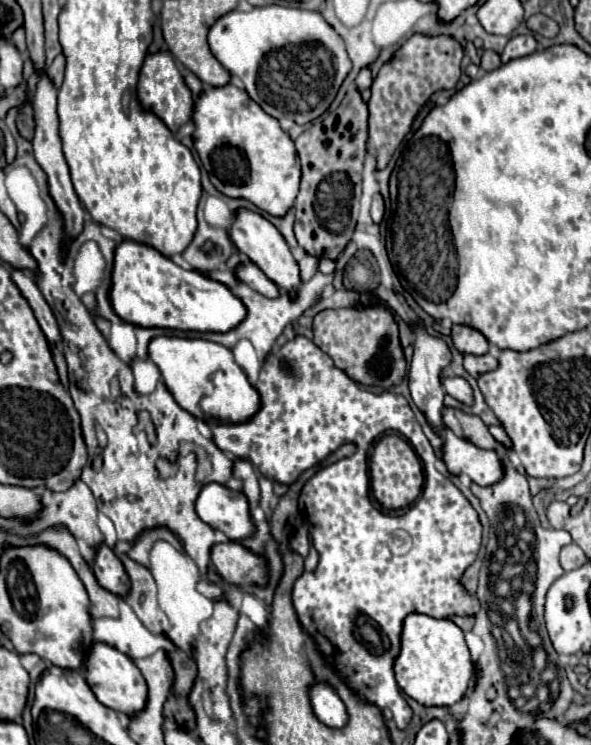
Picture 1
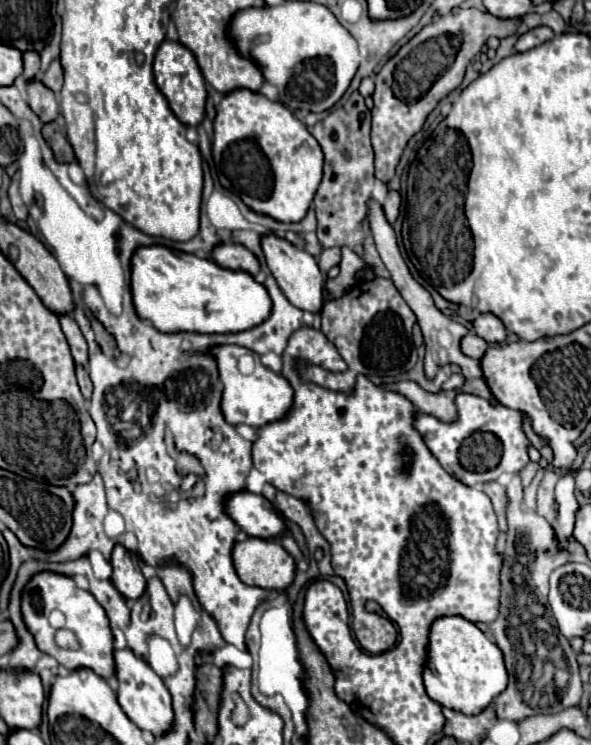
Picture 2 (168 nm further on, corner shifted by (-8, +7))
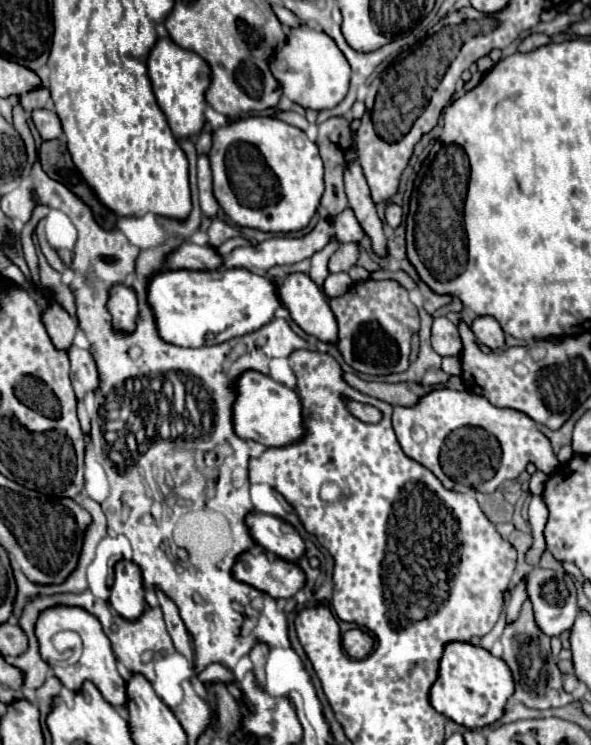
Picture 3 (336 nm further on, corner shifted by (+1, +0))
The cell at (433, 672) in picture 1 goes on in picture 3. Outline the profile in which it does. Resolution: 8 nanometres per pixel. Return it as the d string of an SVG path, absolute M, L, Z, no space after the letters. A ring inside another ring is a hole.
M449 642L441 656L439 676L431 686L431 706L465 728L483 728L503 716L505 702L513 694L513 678L507 664L471 642Z

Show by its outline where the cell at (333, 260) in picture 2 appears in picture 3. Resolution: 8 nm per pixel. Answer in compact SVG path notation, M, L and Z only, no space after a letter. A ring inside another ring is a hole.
M341 244L329 260L329 272L349 272L357 262L357 244Z

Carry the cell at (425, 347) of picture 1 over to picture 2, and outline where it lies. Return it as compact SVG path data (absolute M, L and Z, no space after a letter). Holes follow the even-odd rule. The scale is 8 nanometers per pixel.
M370 197L370 199L368 199L368 223L370 223L372 235L374 235L376 249L378 249L380 257L382 257L382 261L384 261L386 269L390 271L390 275L392 275L392 281L394 281L396 289L402 293L404 301L410 305L410 309L412 309L412 311L416 313L416 317L418 317L420 329L422 329L422 333L424 333L424 343L426 343L426 359L424 359L426 375L432 379L432 377L436 375L436 371L438 371L442 366L447 364L456 364L461 368L461 373L466 379L482 377L480 361L466 357L466 355L462 355L462 351L458 349L458 341L468 333L468 329L466 329L466 327L462 327L460 323L456 323L456 321L452 321L452 319L448 319L446 315L442 315L442 313L436 309L436 305L434 305L434 301L432 301L430 293L428 293L428 291L426 291L426 289L424 289L424 287L422 287L422 285L420 285L420 283L410 275L410 269L408 269L408 265L406 265L406 261L404 261L404 257L402 257L400 249L398 249L396 233L394 233L392 225L386 221L384 211L382 211L382 205L380 205L374 197Z

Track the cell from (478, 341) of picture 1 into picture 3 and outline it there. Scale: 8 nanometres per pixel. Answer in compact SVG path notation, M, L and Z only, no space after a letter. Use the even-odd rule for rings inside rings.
M481 316L481 318L475 318L473 324L471 324L471 332L475 334L475 338L489 346L491 350L501 350L505 346L505 336L503 336L503 330L499 326L499 322L491 316Z

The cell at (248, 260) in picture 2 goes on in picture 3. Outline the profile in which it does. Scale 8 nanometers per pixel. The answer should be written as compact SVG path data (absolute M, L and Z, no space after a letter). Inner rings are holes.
M191 242L181 244L167 258L169 268L185 270L217 270L223 266L223 256L213 246L197 246Z

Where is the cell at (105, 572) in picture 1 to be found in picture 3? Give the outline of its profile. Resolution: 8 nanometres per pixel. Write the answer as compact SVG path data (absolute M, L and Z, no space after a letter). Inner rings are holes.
M119 560L115 564L115 580L111 586L109 604L127 620L141 616L145 608L143 598L143 578L137 564L129 560Z

